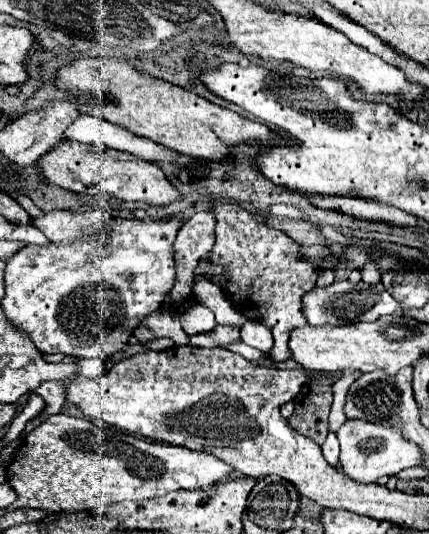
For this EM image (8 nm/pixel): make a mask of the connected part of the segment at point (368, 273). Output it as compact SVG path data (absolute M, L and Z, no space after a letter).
M368 263L368 267L362 269L362 281L366 281L366 283L380 283L380 277L382 277L382 273L378 271L378 267L374 263Z

